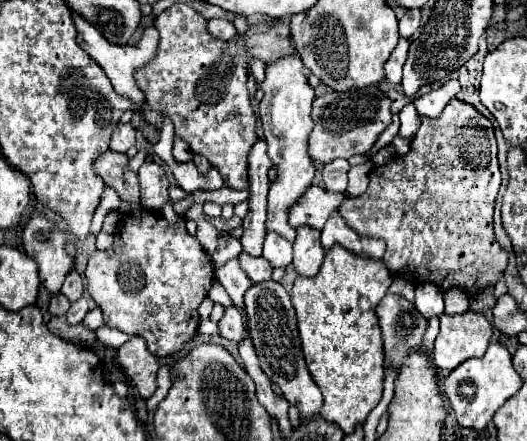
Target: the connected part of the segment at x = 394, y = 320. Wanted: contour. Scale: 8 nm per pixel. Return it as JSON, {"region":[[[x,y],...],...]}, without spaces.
{"region":[[[386,295],[376,307],[384,335],[384,351],[396,371],[400,369],[400,361],[408,357],[414,347],[422,345],[426,319],[416,317],[416,313],[416,307],[400,295]]]}

